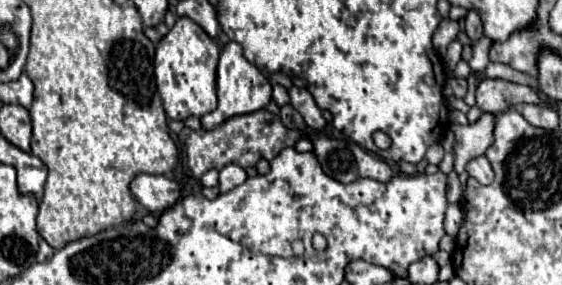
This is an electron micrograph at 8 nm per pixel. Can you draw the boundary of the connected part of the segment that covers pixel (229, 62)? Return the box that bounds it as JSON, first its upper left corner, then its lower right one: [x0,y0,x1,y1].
[200,41,272,131]

